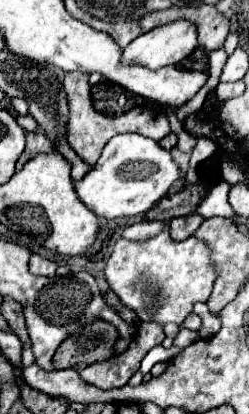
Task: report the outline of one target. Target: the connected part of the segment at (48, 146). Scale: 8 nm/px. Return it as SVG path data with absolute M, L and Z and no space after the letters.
M37 130L37 132L27 132L25 138L27 138L25 150L23 150L21 158L17 160L17 166L19 166L19 168L21 168L21 166L25 164L25 160L29 160L31 156L35 156L35 154L39 154L39 152L51 152L51 150L53 150L53 144L49 142L49 138L47 138L41 130Z

